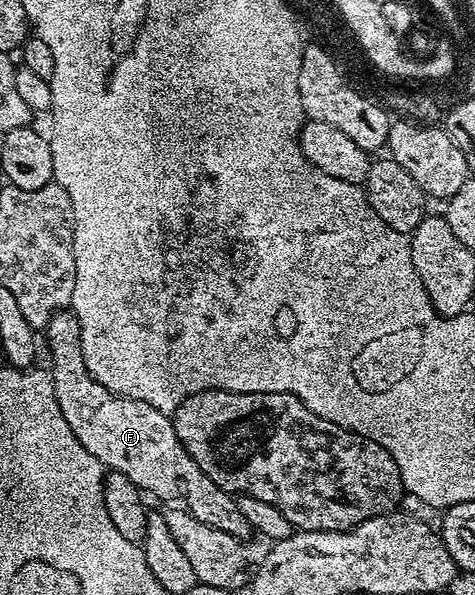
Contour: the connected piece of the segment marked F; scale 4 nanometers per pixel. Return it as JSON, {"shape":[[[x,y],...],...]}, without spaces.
{"shape":[[[64,310],[56,314],[47,323],[45,335],[47,335],[47,348],[51,351],[49,371],[53,390],[57,394],[57,406],[61,406],[65,422],[69,422],[69,430],[77,434],[77,442],[81,442],[81,446],[85,446],[85,450],[89,450],[89,454],[93,454],[93,458],[97,458],[97,462],[101,462],[104,469],[125,474],[125,478],[129,478],[129,482],[133,482],[133,486],[137,486],[140,493],[152,492],[159,500],[171,500],[167,502],[182,506],[193,518],[197,518],[197,522],[205,522],[205,526],[213,526],[213,530],[225,530],[225,534],[233,534],[240,538],[246,537],[245,534],[252,531],[249,522],[237,510],[235,496],[221,490],[221,486],[217,486],[213,478],[204,474],[201,466],[197,466],[197,462],[189,458],[185,446],[181,446],[177,438],[175,425],[168,413],[149,406],[149,402],[137,402],[133,398],[113,394],[105,390],[101,382],[92,378],[85,366],[79,323],[74,312]]]}

